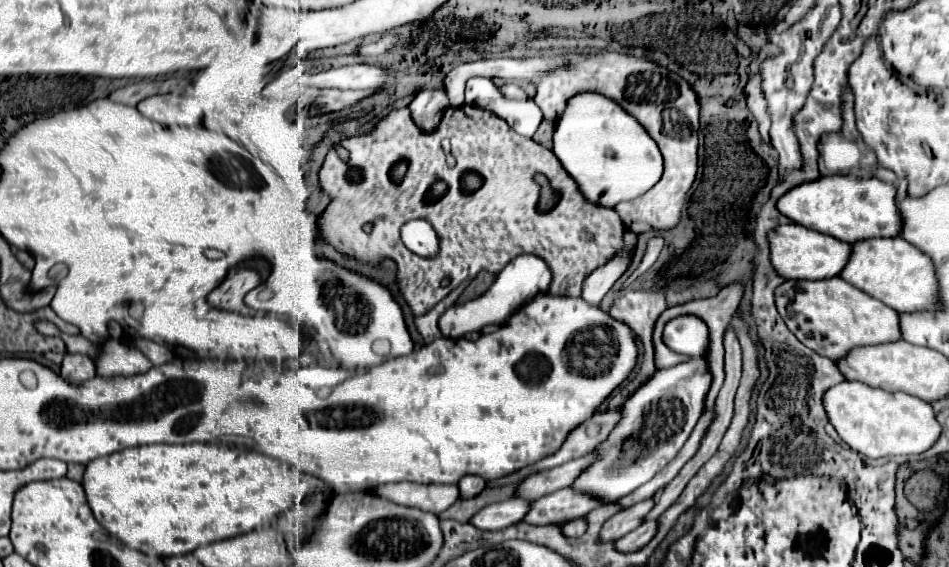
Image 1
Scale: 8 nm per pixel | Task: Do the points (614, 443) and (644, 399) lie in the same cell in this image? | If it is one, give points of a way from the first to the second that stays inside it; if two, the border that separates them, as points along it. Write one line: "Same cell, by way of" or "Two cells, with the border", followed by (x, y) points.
Same cell, by way of (630, 420)

